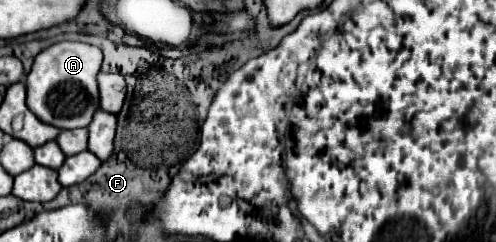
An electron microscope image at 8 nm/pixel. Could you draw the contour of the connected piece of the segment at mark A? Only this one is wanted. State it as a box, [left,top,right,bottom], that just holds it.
[26,41,102,129]

